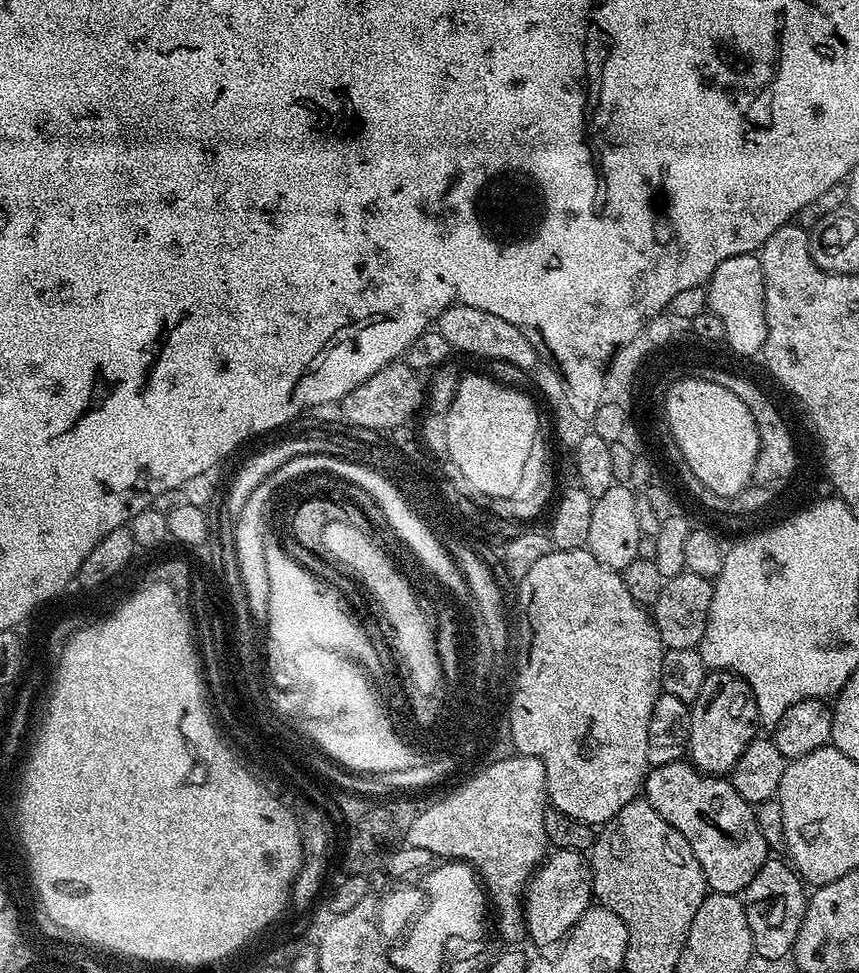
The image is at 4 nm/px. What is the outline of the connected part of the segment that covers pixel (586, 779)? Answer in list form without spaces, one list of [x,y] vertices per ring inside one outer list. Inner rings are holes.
[[[587,547],[557,552],[553,550],[541,558],[526,574],[524,580],[519,581],[518,588],[528,588],[528,600],[520,600],[528,604],[528,612],[532,612],[532,624],[536,624],[536,648],[532,648],[532,668],[524,672],[524,680],[520,680],[520,692],[510,701],[508,706],[511,747],[519,755],[533,756],[542,762],[546,770],[546,786],[548,787],[547,803],[553,808],[562,810],[575,820],[583,824],[603,826],[607,820],[614,818],[622,806],[637,799],[641,795],[644,777],[650,771],[646,758],[646,730],[650,730],[650,713],[654,711],[654,702],[660,697],[660,679],[662,678],[662,658],[665,647],[660,641],[651,615],[634,598],[630,598],[630,590],[626,590],[621,573],[613,572],[611,568],[602,566],[594,554],[590,554]]]

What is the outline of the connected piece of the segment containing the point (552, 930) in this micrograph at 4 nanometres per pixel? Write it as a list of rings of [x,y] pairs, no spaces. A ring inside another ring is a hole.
[[[561,848],[549,851],[540,861],[536,872],[528,879],[528,886],[524,890],[524,931],[527,939],[536,944],[559,945],[567,937],[569,930],[582,918],[587,908],[593,907],[592,895],[592,869],[590,860],[585,853]]]

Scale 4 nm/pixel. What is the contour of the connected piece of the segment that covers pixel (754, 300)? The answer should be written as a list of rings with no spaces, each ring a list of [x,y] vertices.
[[[747,252],[734,258],[726,258],[706,285],[708,308],[718,314],[724,331],[723,343],[736,356],[759,357],[766,342],[766,306],[764,305],[764,283],[762,262],[759,255]]]

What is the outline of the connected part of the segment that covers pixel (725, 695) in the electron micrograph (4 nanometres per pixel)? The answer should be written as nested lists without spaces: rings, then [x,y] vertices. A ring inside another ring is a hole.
[[[709,671],[706,682],[702,682],[702,691],[690,707],[690,763],[699,772],[710,776],[731,773],[738,758],[742,758],[742,750],[746,750],[746,746],[757,739],[756,728],[761,727],[760,711],[750,686],[741,676],[735,676],[732,672]]]

